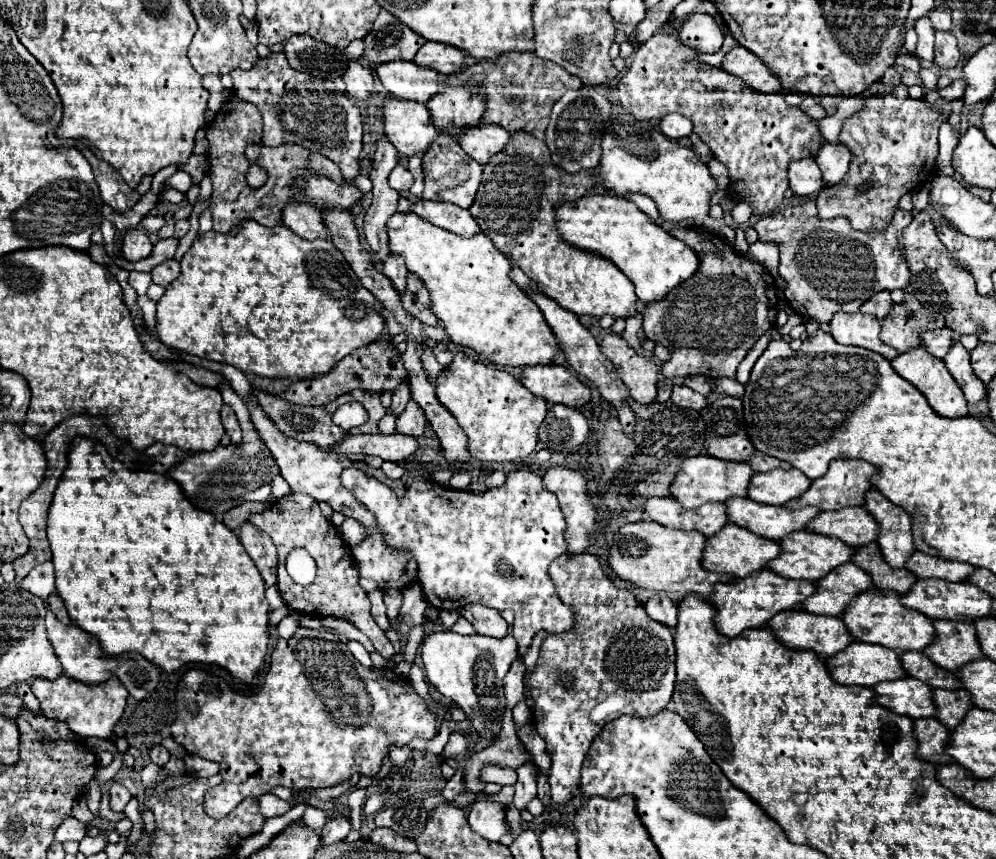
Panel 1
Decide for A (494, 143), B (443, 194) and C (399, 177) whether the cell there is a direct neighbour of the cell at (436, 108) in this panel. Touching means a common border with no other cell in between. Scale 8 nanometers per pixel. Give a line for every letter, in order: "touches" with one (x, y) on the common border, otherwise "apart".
A: touches (468, 125)
B: touches (448, 133)
C: apart

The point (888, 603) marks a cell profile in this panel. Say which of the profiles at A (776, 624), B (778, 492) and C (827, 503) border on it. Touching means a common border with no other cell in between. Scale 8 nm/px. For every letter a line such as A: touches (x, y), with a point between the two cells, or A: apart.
A: touches (847, 628)
B: apart
C: apart

